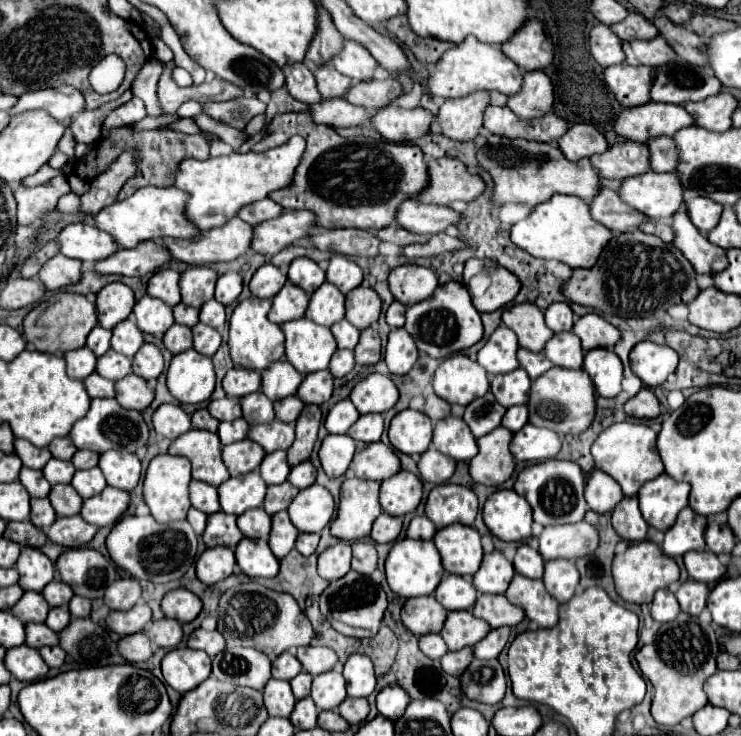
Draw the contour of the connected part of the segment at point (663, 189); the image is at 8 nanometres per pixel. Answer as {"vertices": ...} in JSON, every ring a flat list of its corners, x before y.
{"vertices":[[645,172,623,180,619,196,649,218,673,216,683,206,683,186,677,174]]}

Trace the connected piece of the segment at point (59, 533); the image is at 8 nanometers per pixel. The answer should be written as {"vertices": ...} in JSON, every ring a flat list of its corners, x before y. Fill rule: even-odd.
{"vertices":[[81,516,57,518,55,524,47,530,47,538,65,548,79,548,97,534,97,526,85,522]]}

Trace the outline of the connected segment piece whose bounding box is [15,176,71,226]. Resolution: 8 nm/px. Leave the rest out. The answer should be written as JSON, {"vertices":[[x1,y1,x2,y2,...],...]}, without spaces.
{"vertices":[[57,176,47,184,35,188,19,186,15,190,17,200,17,222,23,226,39,224,41,216,57,208,57,200,71,192,71,186,65,176]]}

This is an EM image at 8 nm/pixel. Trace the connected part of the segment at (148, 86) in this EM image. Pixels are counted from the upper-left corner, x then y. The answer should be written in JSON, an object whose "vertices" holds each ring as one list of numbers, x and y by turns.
{"vertices":[[155,58,147,60,147,64,141,68,139,76,135,78,135,82,131,86,133,94,145,102,147,116,163,116,165,114,157,100,157,82,159,82,161,72,163,72,163,68]]}

